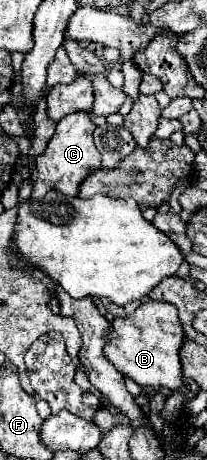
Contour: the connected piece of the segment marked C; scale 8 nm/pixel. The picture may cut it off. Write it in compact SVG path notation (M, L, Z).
M76 111L62 117L56 125L54 137L48 141L46 151L36 159L36 181L34 181L34 193L32 199L42 199L50 189L56 189L64 195L76 195L82 179L86 179L88 173L100 169L100 153L94 145L92 133L96 125L90 119L90 113Z

